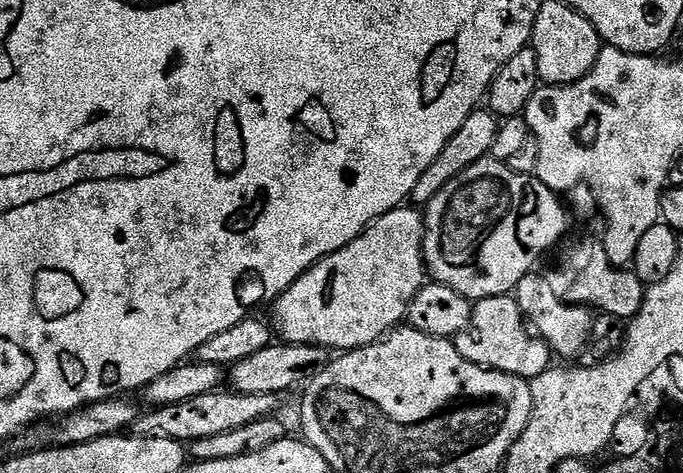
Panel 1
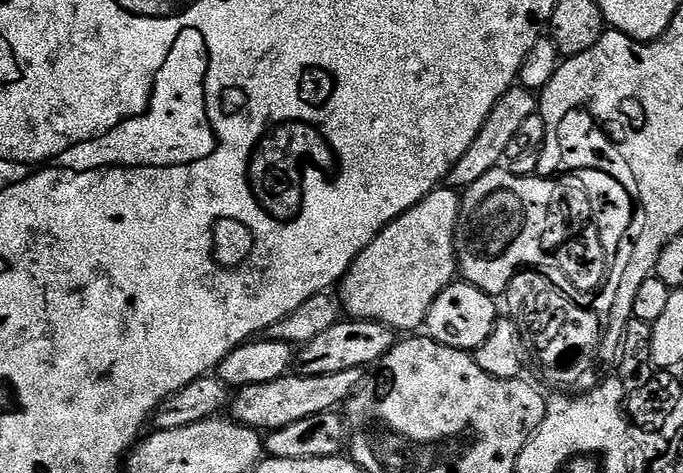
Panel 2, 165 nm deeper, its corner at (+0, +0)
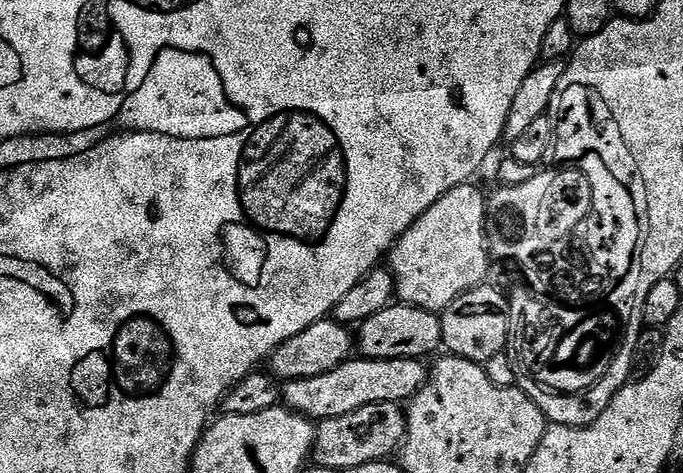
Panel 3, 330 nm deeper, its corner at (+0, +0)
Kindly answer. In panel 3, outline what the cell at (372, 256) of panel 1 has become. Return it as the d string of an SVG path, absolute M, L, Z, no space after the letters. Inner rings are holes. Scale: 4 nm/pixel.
M472 182L459 184L442 194L388 253L386 264L396 279L395 299L399 303L439 314L454 298L487 281L484 279L488 276L490 261L486 234L488 202L485 193L480 193L474 185Z

